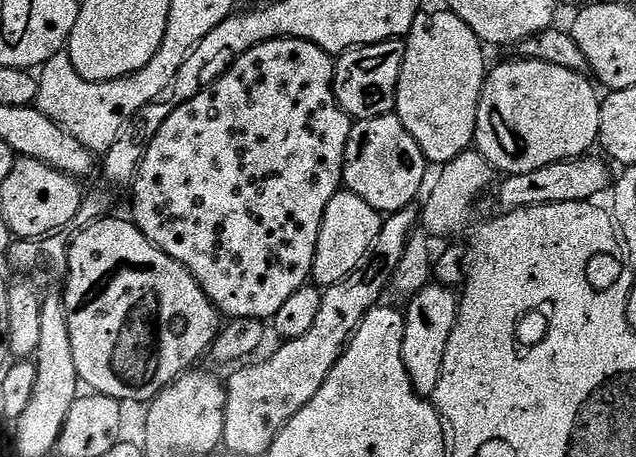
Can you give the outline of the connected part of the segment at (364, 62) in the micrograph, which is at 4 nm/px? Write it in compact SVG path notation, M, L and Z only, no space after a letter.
M401 39L366 44L363 48L351 48L349 52L341 53L334 65L334 93L338 99L338 105L355 121L391 115L395 111L400 95L400 70L405 53L406 46Z

